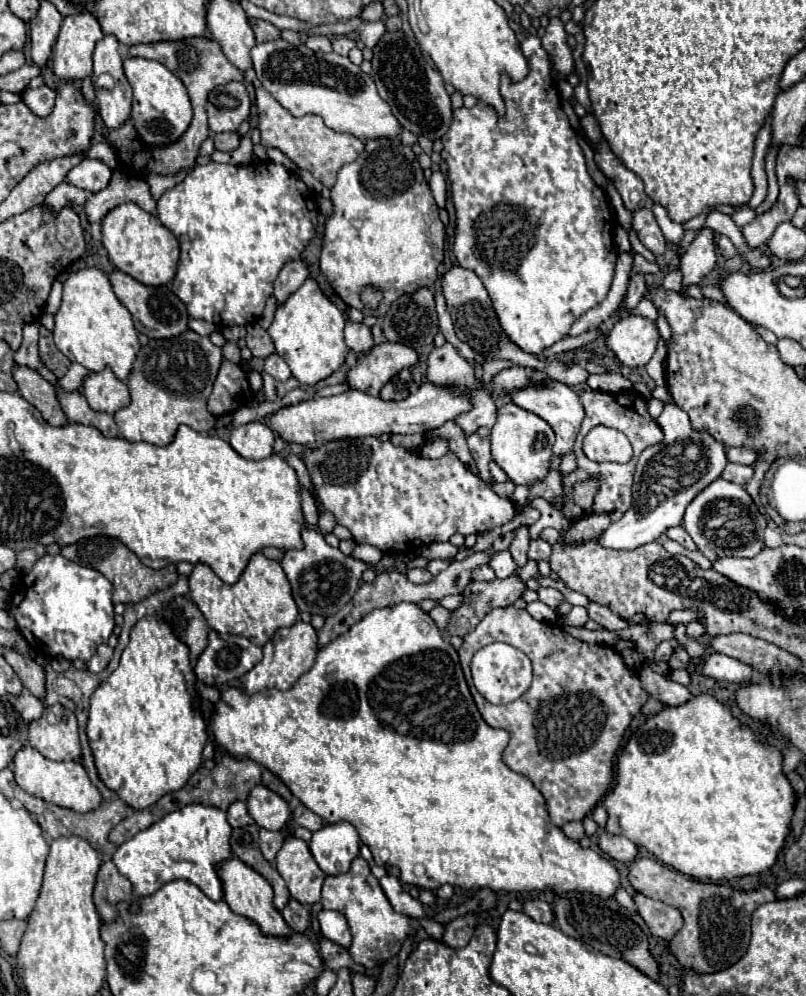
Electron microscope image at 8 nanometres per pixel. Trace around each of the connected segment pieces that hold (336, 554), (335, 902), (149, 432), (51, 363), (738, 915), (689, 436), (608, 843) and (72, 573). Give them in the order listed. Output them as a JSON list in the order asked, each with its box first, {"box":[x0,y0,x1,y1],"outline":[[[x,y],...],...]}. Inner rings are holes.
[{"box":[281,523,369,615],"outline":[[[307,523],[301,529],[301,539],[303,547],[301,549],[285,549],[281,567],[291,583],[293,589],[293,599],[299,607],[301,613],[311,613],[311,615],[333,615],[337,613],[357,591],[361,583],[361,573],[369,567],[363,561],[351,559],[349,555],[343,555],[339,549],[333,549],[331,545],[325,543],[323,535],[315,529],[311,529]]]},{"box":[321,857,444,971],"outline":[[[361,857],[353,859],[347,873],[329,875],[325,879],[321,903],[323,903],[323,909],[335,909],[335,911],[345,915],[349,929],[351,929],[351,935],[353,935],[353,943],[349,947],[351,959],[357,965],[363,965],[367,971],[383,965],[387,959],[397,955],[403,939],[407,935],[416,933],[420,928],[424,928],[436,940],[442,940],[443,937],[444,927],[427,917],[409,919],[405,915],[397,915],[393,911],[393,907],[389,907],[389,901],[385,899],[385,893],[381,891],[379,881],[371,875],[367,861]]]},{"box":[113,331,223,447],"outline":[[[185,331],[179,335],[179,351],[177,351],[177,337],[151,339],[147,345],[143,345],[139,349],[137,359],[135,359],[133,369],[127,379],[127,385],[131,391],[131,403],[113,415],[115,423],[119,425],[119,435],[127,441],[145,441],[151,445],[165,447],[171,443],[179,425],[189,425],[191,429],[195,429],[199,433],[211,431],[215,425],[215,417],[207,411],[207,397],[211,393],[211,387],[217,377],[221,361],[223,361],[221,349],[215,347],[209,341],[209,337],[201,337],[195,331]]]},{"box":[39,327,71,377],"outline":[[[41,327],[41,335],[39,335],[39,357],[57,377],[63,377],[71,365],[71,361],[55,347],[51,331],[47,331],[45,327]]]},{"box":[629,857,777,973],"outline":[[[647,857],[635,859],[631,863],[629,883],[633,885],[635,891],[651,899],[663,901],[681,911],[685,925],[673,937],[673,941],[669,943],[669,949],[683,967],[691,967],[697,973],[715,973],[737,963],[745,955],[749,939],[751,939],[749,921],[753,911],[759,905],[777,899],[775,891],[769,887],[739,891],[729,885],[701,883]]]},{"box":[595,403,727,551],"outline":[[[665,403],[663,413],[657,419],[663,429],[663,441],[647,447],[637,459],[637,471],[633,481],[633,505],[631,509],[615,523],[611,523],[595,541],[601,547],[615,551],[633,551],[643,547],[655,539],[659,539],[665,529],[679,525],[685,507],[693,501],[693,497],[703,491],[711,481],[715,481],[727,465],[725,447],[717,443],[711,435],[697,433],[689,427],[689,417],[677,405]],[[685,445],[697,445],[701,451],[701,459],[683,459],[681,453]]]},{"box":[599,831,637,863],"outline":[[[603,831],[599,835],[599,847],[609,859],[619,861],[619,863],[631,863],[637,855],[635,843],[631,843],[623,835],[613,835],[613,833],[607,833],[607,831]]]},{"box":[9,553,115,663],"outline":[[[45,553],[33,569],[21,577],[21,585],[11,597],[9,615],[15,619],[19,633],[43,657],[65,657],[87,663],[101,643],[107,643],[115,613],[111,601],[111,583],[91,567],[83,567],[63,555]]]}]

